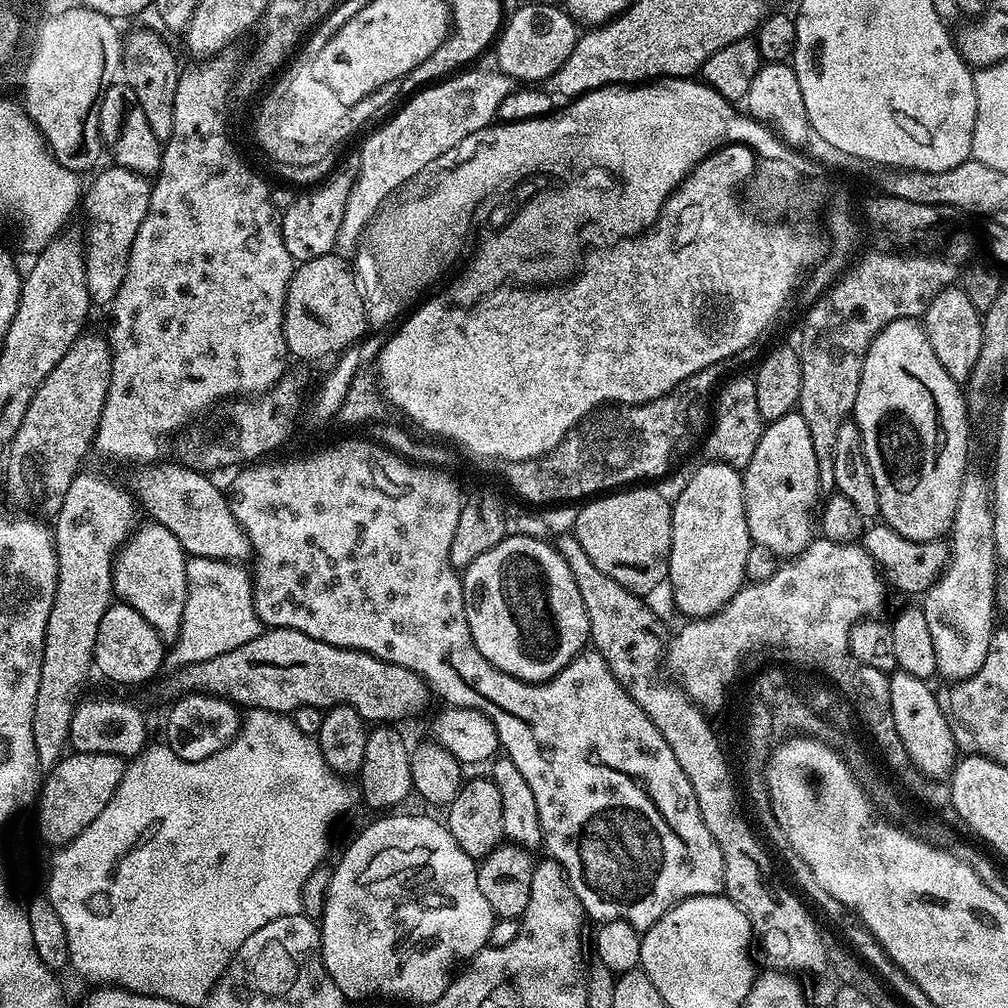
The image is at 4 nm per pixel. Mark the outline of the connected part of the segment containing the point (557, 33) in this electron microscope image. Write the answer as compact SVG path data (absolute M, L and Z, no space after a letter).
M524 4L509 20L507 17L506 23L498 33L498 39L494 44L494 52L496 48L495 67L499 71L505 72L514 82L551 81L553 74L566 62L566 58L570 58L576 45L577 35L577 21L573 20L563 7L555 8L552 4Z

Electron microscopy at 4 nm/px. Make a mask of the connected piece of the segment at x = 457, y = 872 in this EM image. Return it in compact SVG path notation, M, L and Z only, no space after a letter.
M376 820L373 824L368 824L356 837L352 840L352 845L345 850L340 856L340 861L336 864L336 869L333 867L330 872L329 886L327 896L324 900L324 910L322 919L319 921L318 927L320 929L320 956L324 959L324 968L330 974L330 978L334 978L334 986L338 986L338 990L342 990L345 1001L352 1002L352 1000L372 1000L377 996L380 1000L405 1000L408 1004L420 1004L420 1006L427 1006L430 1002L434 1002L438 998L442 998L442 994L448 988L449 984L454 979L454 971L452 967L463 965L465 962L472 959L472 957L479 954L481 950L486 947L488 939L490 938L490 930L492 929L492 921L494 919L492 911L490 910L490 902L486 902L486 898L482 895L482 890L478 890L478 874L476 869L478 867L477 861L472 859L470 854L466 854L462 850L462 846L458 846L458 842L454 842L454 838L450 835L447 827L443 823L440 824L436 820Z

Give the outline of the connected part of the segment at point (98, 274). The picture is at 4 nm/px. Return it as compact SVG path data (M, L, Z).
M111 166L105 172L97 171L92 185L87 185L82 196L82 212L88 219L88 245L83 245L84 273L88 276L88 295L91 303L111 305L118 294L118 286L122 286L122 278L128 269L128 255L132 249L134 238L138 234L138 226L142 226L142 218L146 218L146 210L150 206L152 184L149 177Z

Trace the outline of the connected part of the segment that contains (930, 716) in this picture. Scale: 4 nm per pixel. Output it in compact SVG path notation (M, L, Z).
M897 670L890 676L890 706L894 710L898 738L902 738L902 746L906 746L906 754L910 754L916 769L929 778L944 778L958 763L958 749L932 686L929 681Z

